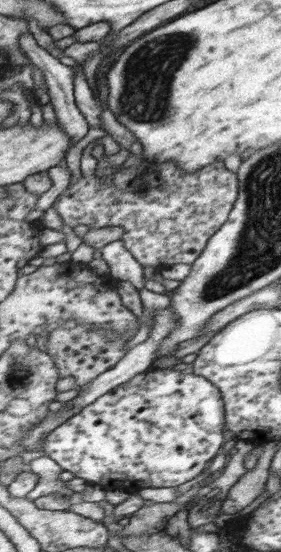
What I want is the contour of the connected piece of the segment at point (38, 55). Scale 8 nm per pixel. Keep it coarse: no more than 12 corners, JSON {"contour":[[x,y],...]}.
{"contour":[[36,42],[21,50],[43,72],[58,124],[75,144],[90,126],[75,103],[73,69]]}

